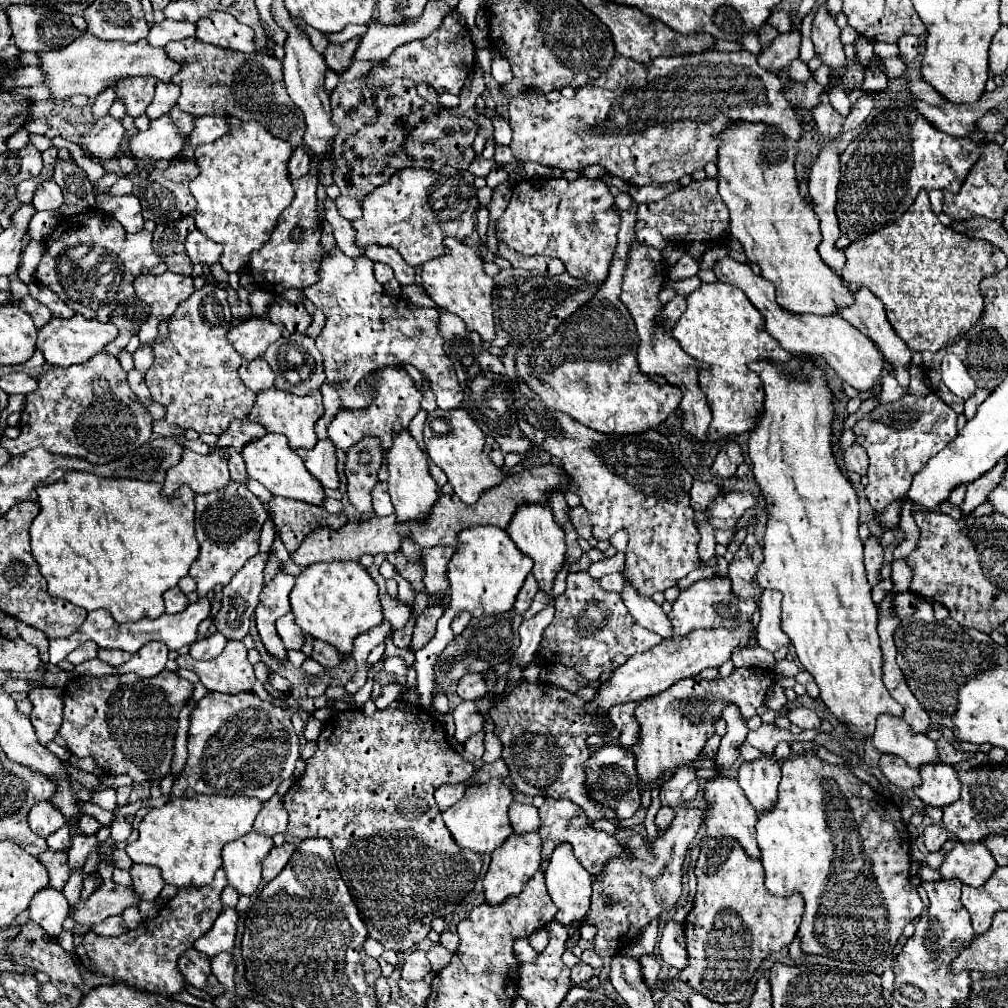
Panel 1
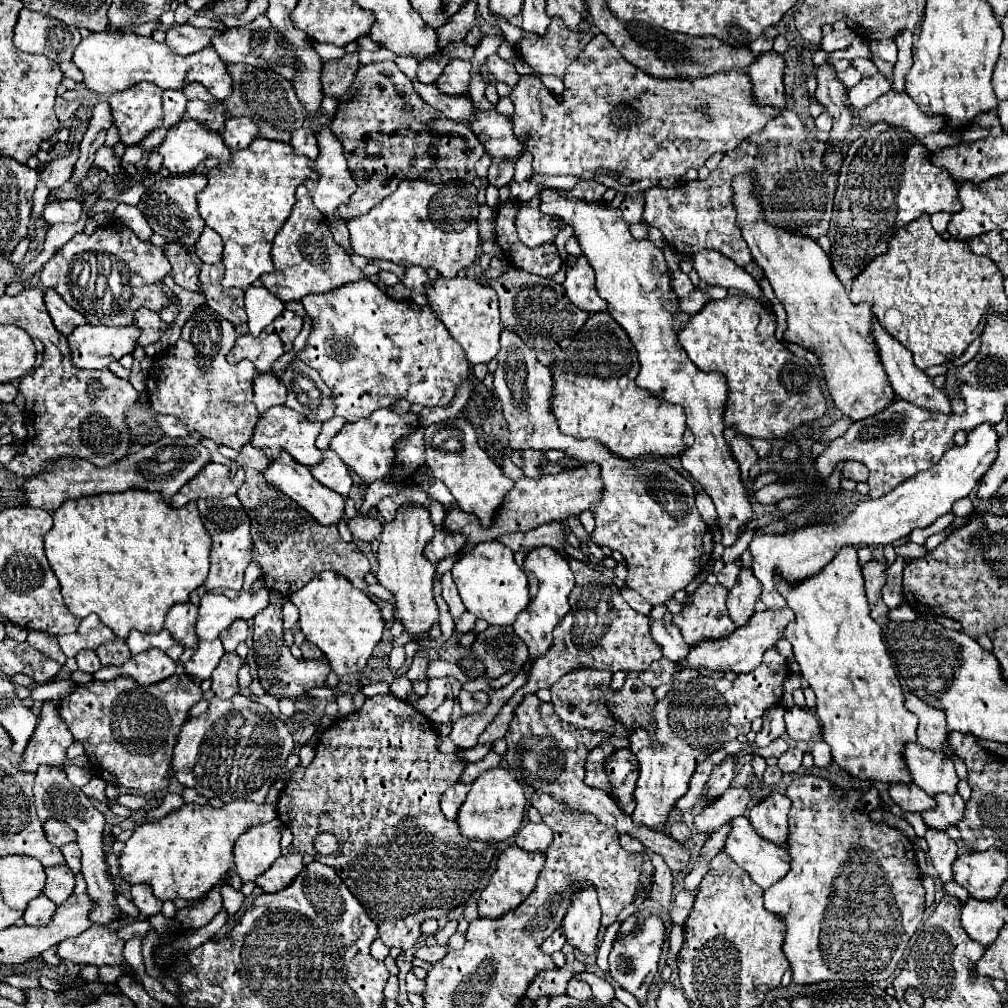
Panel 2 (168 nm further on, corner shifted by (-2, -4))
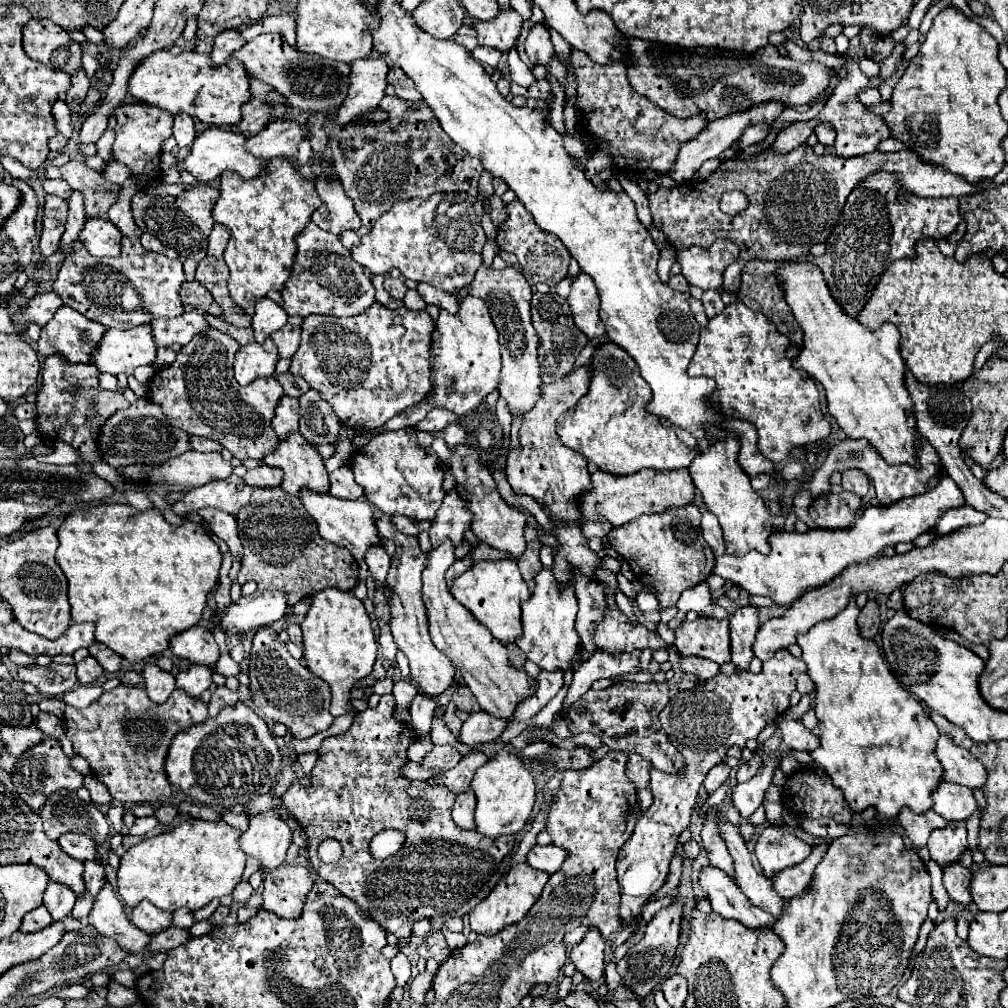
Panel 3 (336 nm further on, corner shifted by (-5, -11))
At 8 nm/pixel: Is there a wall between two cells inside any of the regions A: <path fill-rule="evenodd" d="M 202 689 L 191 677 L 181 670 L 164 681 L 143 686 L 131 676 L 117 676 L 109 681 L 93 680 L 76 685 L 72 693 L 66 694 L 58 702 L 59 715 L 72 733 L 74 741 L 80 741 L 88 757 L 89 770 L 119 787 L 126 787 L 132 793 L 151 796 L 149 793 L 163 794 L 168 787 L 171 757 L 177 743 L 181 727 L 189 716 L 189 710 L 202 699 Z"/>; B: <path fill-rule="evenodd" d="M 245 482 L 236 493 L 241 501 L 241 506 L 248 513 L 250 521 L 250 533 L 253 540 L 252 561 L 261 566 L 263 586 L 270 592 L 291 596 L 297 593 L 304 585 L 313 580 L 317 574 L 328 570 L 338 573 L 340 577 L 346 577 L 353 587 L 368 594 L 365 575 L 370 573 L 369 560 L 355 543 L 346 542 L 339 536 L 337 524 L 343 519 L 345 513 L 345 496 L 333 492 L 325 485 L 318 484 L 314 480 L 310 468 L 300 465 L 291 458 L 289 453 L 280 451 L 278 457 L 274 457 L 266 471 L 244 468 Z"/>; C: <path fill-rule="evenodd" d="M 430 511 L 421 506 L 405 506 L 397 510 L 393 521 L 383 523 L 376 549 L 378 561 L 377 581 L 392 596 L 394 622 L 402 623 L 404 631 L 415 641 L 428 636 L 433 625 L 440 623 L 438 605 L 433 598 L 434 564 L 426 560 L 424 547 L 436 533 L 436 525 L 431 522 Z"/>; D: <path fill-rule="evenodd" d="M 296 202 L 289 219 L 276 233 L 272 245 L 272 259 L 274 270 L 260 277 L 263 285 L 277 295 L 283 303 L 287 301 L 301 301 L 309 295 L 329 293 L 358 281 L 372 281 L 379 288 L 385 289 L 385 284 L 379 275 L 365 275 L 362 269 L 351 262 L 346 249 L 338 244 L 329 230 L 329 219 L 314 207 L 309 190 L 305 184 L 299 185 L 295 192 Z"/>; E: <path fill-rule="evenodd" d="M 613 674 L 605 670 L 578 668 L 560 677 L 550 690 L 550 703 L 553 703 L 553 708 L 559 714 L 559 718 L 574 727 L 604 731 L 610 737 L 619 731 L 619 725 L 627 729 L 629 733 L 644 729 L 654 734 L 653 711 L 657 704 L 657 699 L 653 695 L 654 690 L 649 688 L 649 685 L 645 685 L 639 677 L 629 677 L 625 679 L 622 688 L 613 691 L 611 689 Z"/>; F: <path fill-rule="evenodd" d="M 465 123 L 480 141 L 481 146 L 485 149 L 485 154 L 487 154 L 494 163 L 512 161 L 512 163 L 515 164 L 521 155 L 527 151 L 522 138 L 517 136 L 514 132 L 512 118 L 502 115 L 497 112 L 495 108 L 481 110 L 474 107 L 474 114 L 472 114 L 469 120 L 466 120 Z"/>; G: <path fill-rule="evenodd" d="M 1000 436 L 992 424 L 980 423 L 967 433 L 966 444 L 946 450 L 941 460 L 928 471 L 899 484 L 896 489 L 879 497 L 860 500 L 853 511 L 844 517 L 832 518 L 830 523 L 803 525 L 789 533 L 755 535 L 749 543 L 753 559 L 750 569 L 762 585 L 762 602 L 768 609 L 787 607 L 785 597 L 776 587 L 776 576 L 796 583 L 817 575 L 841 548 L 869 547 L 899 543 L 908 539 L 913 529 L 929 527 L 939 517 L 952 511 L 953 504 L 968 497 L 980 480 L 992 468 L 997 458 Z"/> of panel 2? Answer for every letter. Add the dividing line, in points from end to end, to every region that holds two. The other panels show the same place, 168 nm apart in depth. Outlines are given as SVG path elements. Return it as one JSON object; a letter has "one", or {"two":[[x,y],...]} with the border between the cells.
{"A":"one","B":{"two":[[263,472],[264,478],[270,484],[292,498],[314,520],[320,524],[336,526]]},"C":"one","D":"one","E":"one","F":"one","G":"one"}

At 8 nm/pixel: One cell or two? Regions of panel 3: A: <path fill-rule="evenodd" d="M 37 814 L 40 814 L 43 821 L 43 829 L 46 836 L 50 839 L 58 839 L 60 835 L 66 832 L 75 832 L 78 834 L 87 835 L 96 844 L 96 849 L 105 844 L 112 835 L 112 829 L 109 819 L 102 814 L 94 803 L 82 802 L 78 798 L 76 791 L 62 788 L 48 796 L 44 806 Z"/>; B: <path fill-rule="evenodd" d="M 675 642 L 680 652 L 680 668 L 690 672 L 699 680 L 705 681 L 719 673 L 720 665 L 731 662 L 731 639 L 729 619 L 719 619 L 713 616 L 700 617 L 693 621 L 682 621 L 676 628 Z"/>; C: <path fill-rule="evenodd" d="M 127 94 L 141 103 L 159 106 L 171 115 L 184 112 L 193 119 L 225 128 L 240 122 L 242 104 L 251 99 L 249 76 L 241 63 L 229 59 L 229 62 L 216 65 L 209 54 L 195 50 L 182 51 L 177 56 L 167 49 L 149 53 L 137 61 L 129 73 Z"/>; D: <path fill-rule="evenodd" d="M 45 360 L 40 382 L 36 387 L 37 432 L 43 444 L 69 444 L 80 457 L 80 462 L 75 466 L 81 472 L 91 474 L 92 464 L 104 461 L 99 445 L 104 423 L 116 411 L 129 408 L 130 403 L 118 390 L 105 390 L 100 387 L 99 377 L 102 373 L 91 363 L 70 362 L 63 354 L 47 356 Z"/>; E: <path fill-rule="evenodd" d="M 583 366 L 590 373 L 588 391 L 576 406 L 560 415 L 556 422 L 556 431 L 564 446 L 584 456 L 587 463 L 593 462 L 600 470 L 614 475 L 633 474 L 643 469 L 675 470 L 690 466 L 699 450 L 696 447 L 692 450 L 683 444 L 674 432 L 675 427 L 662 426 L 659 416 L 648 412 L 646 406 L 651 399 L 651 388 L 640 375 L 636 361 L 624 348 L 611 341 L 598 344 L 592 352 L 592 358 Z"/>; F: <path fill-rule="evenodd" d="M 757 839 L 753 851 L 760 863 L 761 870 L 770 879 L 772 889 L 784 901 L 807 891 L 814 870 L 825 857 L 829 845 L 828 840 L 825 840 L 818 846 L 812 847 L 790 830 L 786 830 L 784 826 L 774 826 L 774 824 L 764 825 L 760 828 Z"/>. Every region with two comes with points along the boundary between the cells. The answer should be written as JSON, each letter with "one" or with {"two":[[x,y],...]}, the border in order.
{"A":"one","B":{"two":[[680,655],[693,654],[711,658],[719,665]]},"C":"one","D":"one","E":"one","F":{"two":[[813,847],[810,853],[801,861],[776,871],[770,878]]}}

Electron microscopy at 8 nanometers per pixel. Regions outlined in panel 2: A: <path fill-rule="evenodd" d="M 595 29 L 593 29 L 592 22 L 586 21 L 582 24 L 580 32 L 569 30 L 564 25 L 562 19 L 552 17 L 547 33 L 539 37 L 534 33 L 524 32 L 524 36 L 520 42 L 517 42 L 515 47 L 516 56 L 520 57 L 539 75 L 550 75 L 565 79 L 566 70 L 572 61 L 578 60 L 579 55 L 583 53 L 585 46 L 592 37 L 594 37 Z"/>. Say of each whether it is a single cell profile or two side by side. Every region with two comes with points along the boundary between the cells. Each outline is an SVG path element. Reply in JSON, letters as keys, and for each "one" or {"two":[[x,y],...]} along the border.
{"A":"one"}

